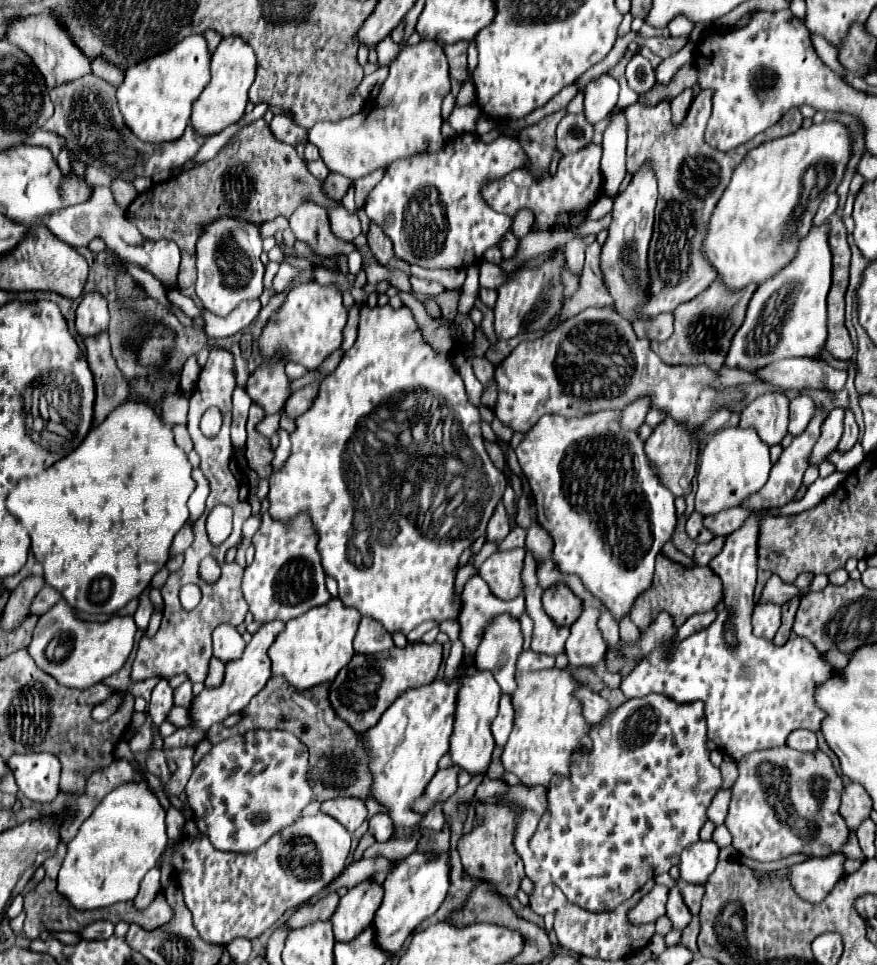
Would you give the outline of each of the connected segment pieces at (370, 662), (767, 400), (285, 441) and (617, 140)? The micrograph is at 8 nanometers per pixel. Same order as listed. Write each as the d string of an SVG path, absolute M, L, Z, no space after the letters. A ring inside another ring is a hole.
M407 643L405 647L395 647L391 653L375 653L375 655L361 655L357 653L347 669L339 671L339 677L335 677L331 685L331 705L337 711L337 715L349 723L357 733L365 733L371 729L379 717L385 713L385 709L407 689L421 687L431 683L437 677L439 665L443 659L443 647L441 643Z
M775 391L757 397L741 411L739 427L757 429L759 437L767 445L777 445L787 435L789 425L789 399Z
M280 428L277 431L277 434L279 436L279 445L274 451L275 455L272 461L272 467L275 469L275 471L277 471L277 469L279 469L279 467L285 463L285 460L288 459L291 453L291 441L289 433Z
M613 109L611 123L603 133L603 189L607 195L615 195L621 181L625 179L625 147L627 147L627 121L623 109Z

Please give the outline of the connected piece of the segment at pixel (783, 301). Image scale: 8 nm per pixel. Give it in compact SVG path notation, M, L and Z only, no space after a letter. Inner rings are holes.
M829 221L811 227L809 235L799 241L797 255L767 283L763 283L747 309L743 327L737 331L727 353L727 367L757 371L771 361L789 357L821 359L827 341L827 293L831 287L831 249ZM769 311L769 315L765 315Z

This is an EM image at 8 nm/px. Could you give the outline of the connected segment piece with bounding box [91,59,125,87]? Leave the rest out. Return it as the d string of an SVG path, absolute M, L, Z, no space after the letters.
M91 61L91 67L93 67L93 73L99 77L99 79L103 79L103 81L107 81L109 85L113 85L113 87L119 87L121 85L121 81L123 81L123 71L119 71L117 67L113 67L113 65L109 65L109 63L103 63L103 61Z

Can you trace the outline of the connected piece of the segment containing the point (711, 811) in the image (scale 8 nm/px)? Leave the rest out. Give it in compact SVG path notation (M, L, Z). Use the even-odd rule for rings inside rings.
M729 789L725 791L719 791L717 797L711 801L711 805L707 807L707 817L715 823L715 825L721 825L725 821L725 815L727 815L727 807L729 807Z

